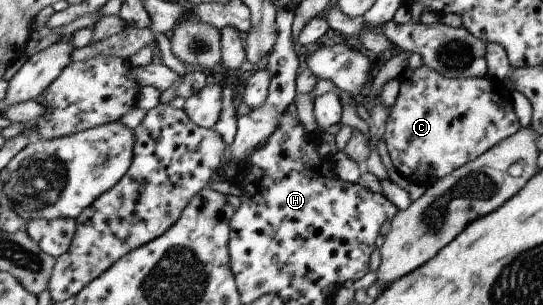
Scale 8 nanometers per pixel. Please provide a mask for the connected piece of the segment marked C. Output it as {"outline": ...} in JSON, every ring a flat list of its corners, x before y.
{"outline":[[424,65,414,70,404,67,398,79,400,90,394,104,390,106,383,140,395,174,409,184,418,184,424,188,430,186,438,178,450,174,504,138,512,136,519,128,512,106,512,91,504,85,504,81,487,75,480,78,448,78,447,75,436,74,436,70,430,70]]}

